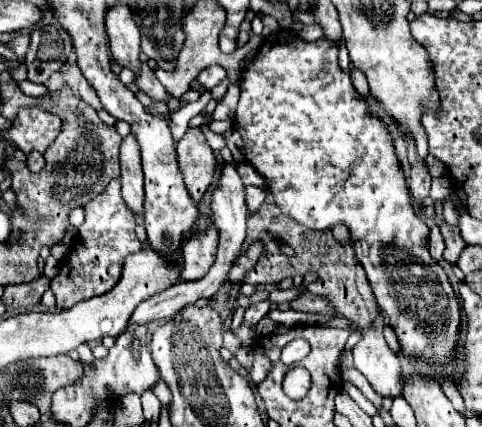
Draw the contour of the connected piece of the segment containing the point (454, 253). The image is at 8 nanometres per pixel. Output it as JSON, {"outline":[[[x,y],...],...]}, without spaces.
{"outline":[[[441,226],[441,232],[443,232],[443,238],[445,238],[445,252],[443,252],[443,260],[455,264],[459,260],[459,254],[461,250],[465,248],[465,242],[459,234],[459,230],[455,226]]]}

